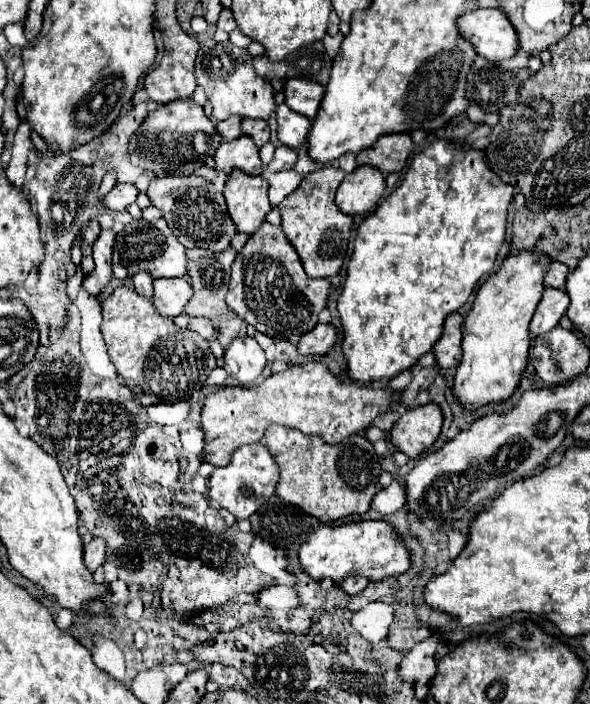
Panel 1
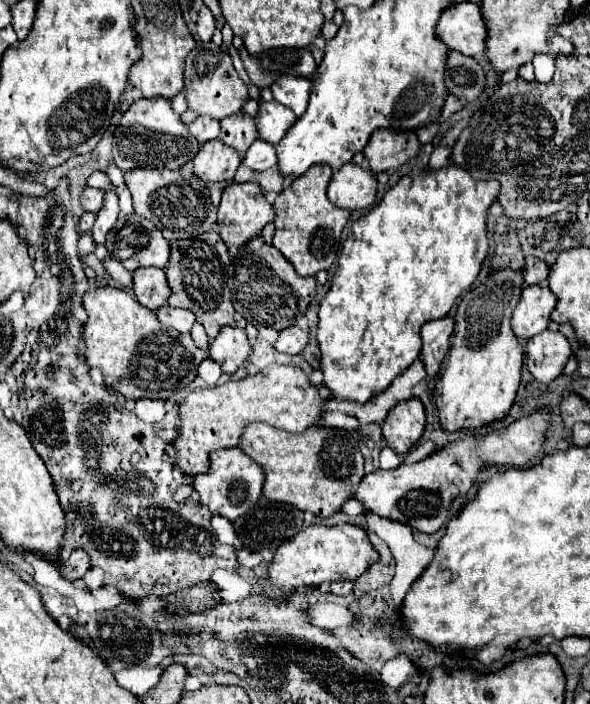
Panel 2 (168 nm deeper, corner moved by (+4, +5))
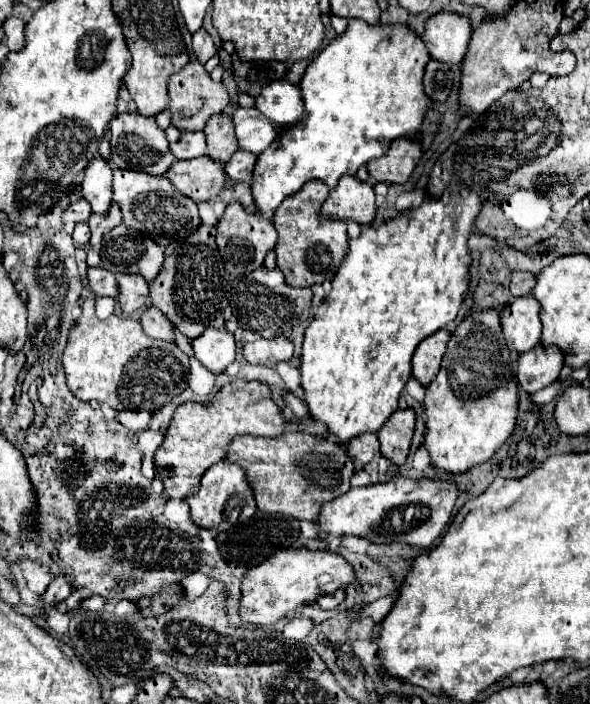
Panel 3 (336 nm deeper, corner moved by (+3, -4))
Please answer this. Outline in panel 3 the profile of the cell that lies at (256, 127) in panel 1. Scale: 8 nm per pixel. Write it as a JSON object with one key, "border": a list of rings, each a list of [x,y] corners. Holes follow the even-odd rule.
{"border":[[[216,115],[212,117],[204,127],[206,139],[208,139],[208,153],[212,159],[220,163],[228,163],[228,157],[236,153],[240,147],[236,145],[236,135],[232,129],[232,117],[230,115]]]}

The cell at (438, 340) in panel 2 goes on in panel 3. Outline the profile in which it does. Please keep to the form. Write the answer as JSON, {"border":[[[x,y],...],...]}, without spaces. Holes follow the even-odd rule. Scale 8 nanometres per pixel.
{"border":[[[440,329],[426,337],[414,351],[412,359],[412,375],[426,387],[438,373],[442,355],[446,351],[446,343],[450,341],[450,333],[446,329]]]}

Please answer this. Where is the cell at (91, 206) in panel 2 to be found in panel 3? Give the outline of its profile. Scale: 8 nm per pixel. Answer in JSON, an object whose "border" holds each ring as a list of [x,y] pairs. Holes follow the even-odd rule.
{"border":[[[80,199],[80,201],[72,203],[72,205],[68,205],[68,209],[64,213],[64,221],[66,223],[80,223],[80,221],[88,221],[90,215],[92,215],[92,209],[90,209],[88,201]]]}

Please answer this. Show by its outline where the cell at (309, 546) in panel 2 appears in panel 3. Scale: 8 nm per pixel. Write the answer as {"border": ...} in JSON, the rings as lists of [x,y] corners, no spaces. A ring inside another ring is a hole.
{"border":[[[308,547],[284,549],[264,563],[252,567],[242,579],[240,617],[254,625],[272,625],[290,615],[298,605],[314,603],[320,595],[334,593],[352,581],[352,567],[342,555],[332,551],[312,551]]]}

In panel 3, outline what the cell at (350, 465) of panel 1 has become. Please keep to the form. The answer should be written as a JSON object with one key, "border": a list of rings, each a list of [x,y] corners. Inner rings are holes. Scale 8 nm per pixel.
{"border":[[[290,431],[282,437],[240,435],[228,447],[228,461],[240,465],[254,489],[256,505],[264,513],[282,513],[296,519],[316,521],[320,505],[350,489],[354,463],[340,443],[314,439],[304,431]]]}

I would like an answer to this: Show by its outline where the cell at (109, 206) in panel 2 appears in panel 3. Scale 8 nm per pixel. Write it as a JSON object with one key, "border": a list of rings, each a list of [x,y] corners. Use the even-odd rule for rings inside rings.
{"border":[[[96,157],[88,163],[86,177],[80,187],[84,197],[90,201],[92,211],[106,217],[112,205],[112,169],[102,157]]]}

